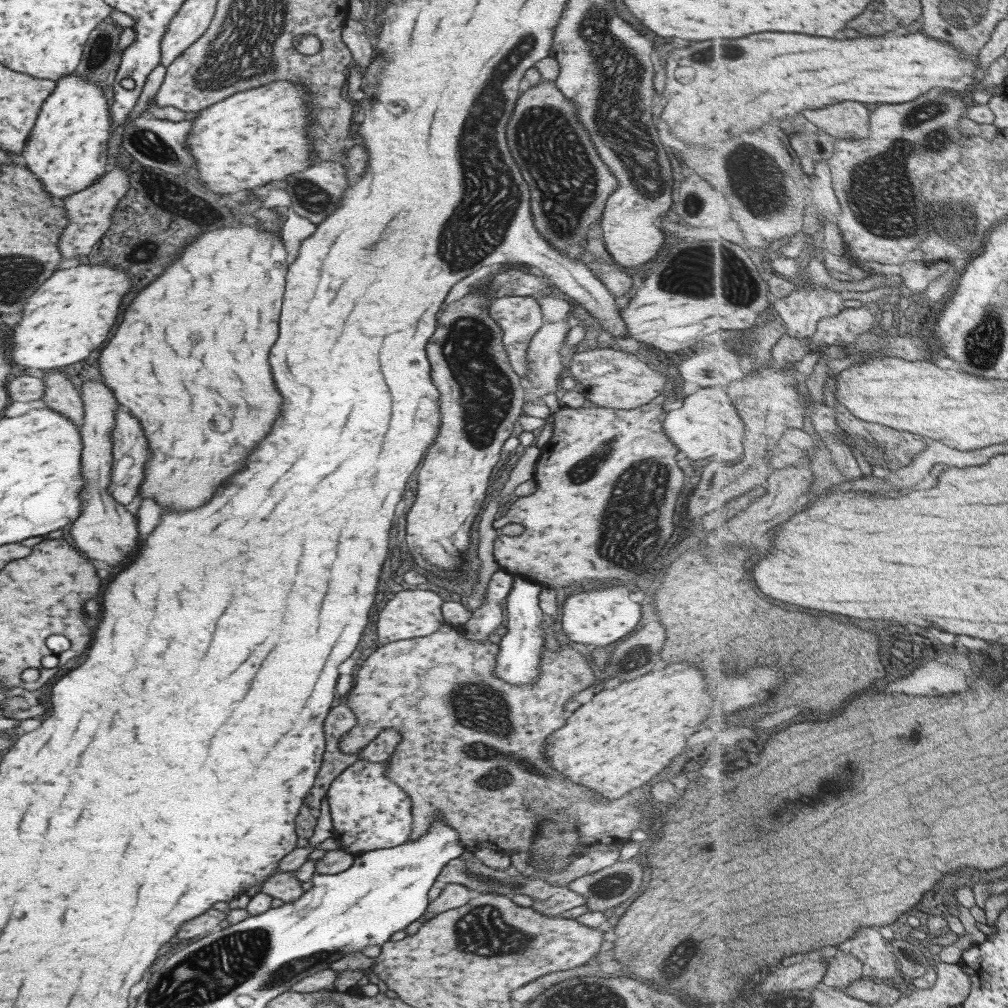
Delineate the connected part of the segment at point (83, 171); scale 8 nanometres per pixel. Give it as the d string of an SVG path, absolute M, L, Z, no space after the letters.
M69 74L55 80L55 87L45 98L20 161L40 181L43 190L59 205L62 198L91 186L108 170L106 149L109 137L109 115L103 89L88 79Z

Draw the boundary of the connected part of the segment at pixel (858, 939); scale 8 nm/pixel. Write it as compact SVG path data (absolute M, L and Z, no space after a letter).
M861 926L849 941L849 953L863 962L864 979L887 982L899 972L897 958L891 953L889 941L882 938L878 927Z

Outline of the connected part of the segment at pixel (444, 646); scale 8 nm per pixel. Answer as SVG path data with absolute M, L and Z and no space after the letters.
M445 623L439 626L433 634L417 638L394 640L393 642L379 645L373 651L362 654L359 659L357 672L355 671L355 684L353 684L352 688L346 694L347 701L345 704L352 710L356 718L356 723L352 726L352 729L349 729L340 738L338 749L343 754L356 754L358 750L369 744L369 741L375 738L382 730L394 728L398 732L400 739L388 757L384 776L393 784L401 787L401 790L403 790L411 801L411 835L407 838L407 842L419 839L421 835L425 835L432 820L434 820L434 816L438 816L442 822L446 822L453 830L457 831L458 843L467 850L487 848L506 854L512 854L514 852L529 853L530 846L533 842L533 831L535 831L536 824L538 824L538 815L554 814L554 812L560 812L561 815L564 814L567 818L572 818L574 828L577 830L577 835L579 835L580 843L609 845L629 840L632 831L640 830L637 828L639 828L639 820L641 820L642 815L639 809L635 807L636 800L633 800L629 793L615 800L611 800L610 798L603 798L600 794L592 792L592 790L588 790L585 786L579 786L578 784L577 786L573 786L571 782L563 782L567 778L563 778L562 774L553 770L553 767L546 760L546 754L544 754L544 742L547 740L548 734L561 728L567 719L567 716L563 713L563 705L569 699L575 699L583 690L590 692L592 689L591 684L595 680L594 675L597 672L588 667L585 657L581 656L581 653L573 645L563 645L559 646L556 651L553 649L543 649L540 652L538 677L531 684L512 685L494 675L495 657L498 650L498 644L491 643L490 641L472 641L466 639L457 632L457 629Z

